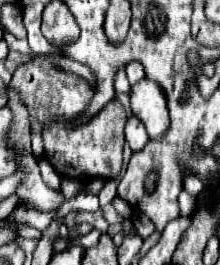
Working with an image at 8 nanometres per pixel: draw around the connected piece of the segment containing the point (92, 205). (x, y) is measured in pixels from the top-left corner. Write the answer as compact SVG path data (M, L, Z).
M83 192L79 194L77 198L65 202L65 212L71 212L71 210L83 210L83 212L97 212L99 210L99 198L95 194L89 194L89 192Z

